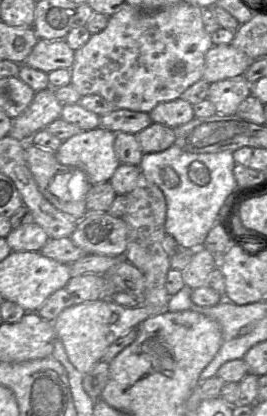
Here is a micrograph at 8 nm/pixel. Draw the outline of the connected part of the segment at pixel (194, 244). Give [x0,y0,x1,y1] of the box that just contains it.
[139,143,239,249]

